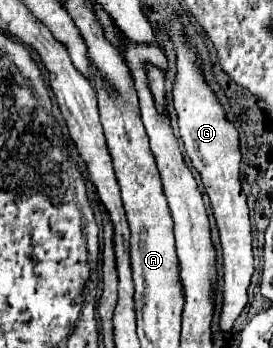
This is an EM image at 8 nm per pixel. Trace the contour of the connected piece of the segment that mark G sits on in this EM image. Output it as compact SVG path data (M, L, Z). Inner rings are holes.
M175 18L171 24L171 38L177 46L177 80L173 88L173 106L179 120L179 134L185 144L185 152L191 158L191 164L197 168L205 192L211 202L211 210L219 228L221 248L223 248L223 266L225 266L225 286L223 286L223 308L219 316L221 332L229 332L233 322L239 318L241 310L247 304L247 288L253 276L253 252L251 252L251 220L247 196L241 190L239 180L239 132L231 122L225 120L223 106L219 104L213 90L203 80L203 74L197 66L197 56L193 48L185 42L181 34L181 24Z

